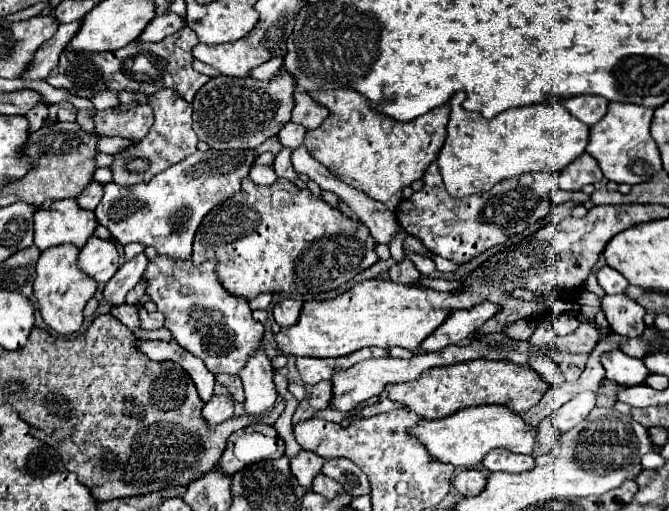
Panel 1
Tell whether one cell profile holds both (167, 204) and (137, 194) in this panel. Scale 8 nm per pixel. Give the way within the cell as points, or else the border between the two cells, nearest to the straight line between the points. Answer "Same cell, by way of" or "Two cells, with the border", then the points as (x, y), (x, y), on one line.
Same cell, by way of (153, 195)

